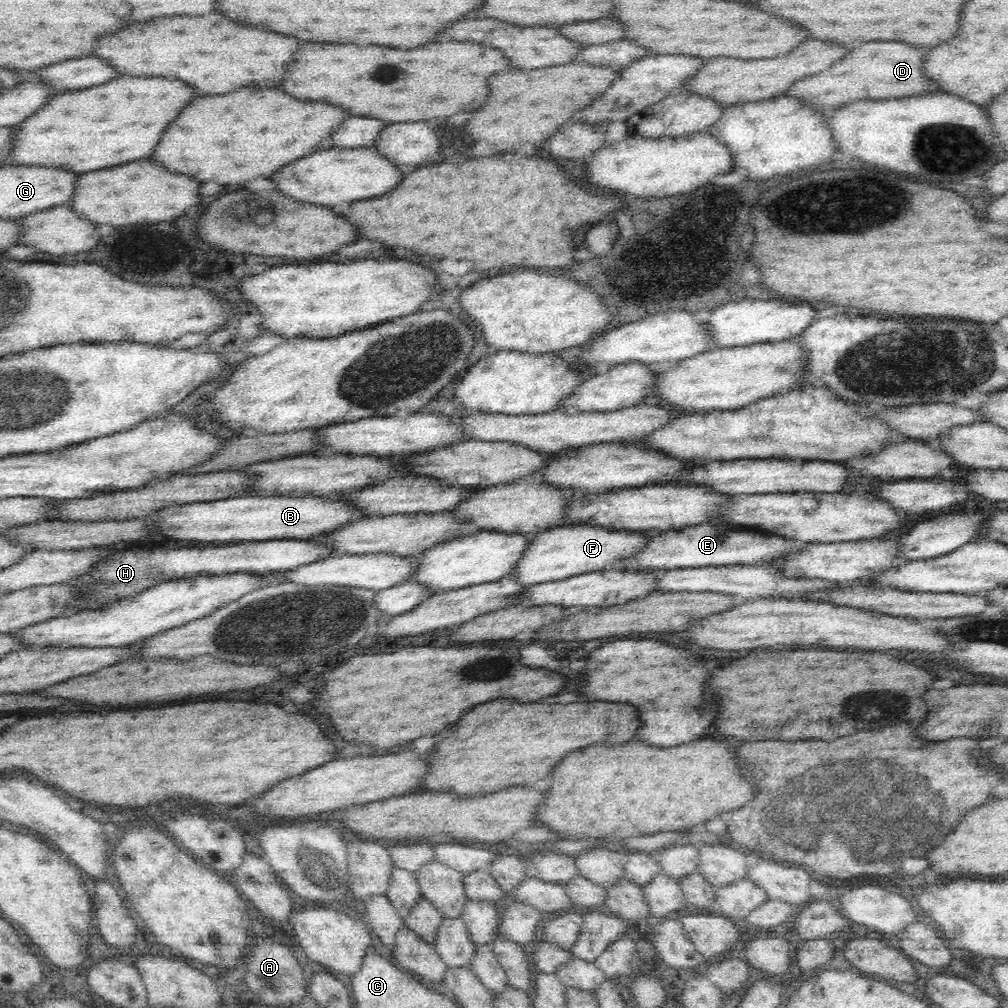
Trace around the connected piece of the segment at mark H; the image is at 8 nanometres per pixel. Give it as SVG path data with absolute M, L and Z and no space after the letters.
M313 538L224 544L208 546L205 549L198 547L168 549L166 547L153 551L114 552L108 558L100 560L100 564L90 568L90 572L66 581L66 585L80 587L80 592L78 592L80 596L76 600L72 600L70 608L64 612L64 615L90 609L101 609L118 602L120 599L129 599L157 584L158 579L171 581L190 579L196 575L234 575L241 572L252 573L252 575L273 575L332 556L338 556L338 554L332 554L330 547L318 543Z

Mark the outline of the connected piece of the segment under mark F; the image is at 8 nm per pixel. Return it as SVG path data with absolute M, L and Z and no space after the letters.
M590 524L558 526L549 531L538 532L530 537L530 544L518 562L518 566L510 572L522 585L564 580L588 572L602 571L614 567L616 562L638 554L658 532L649 531L614 531Z

